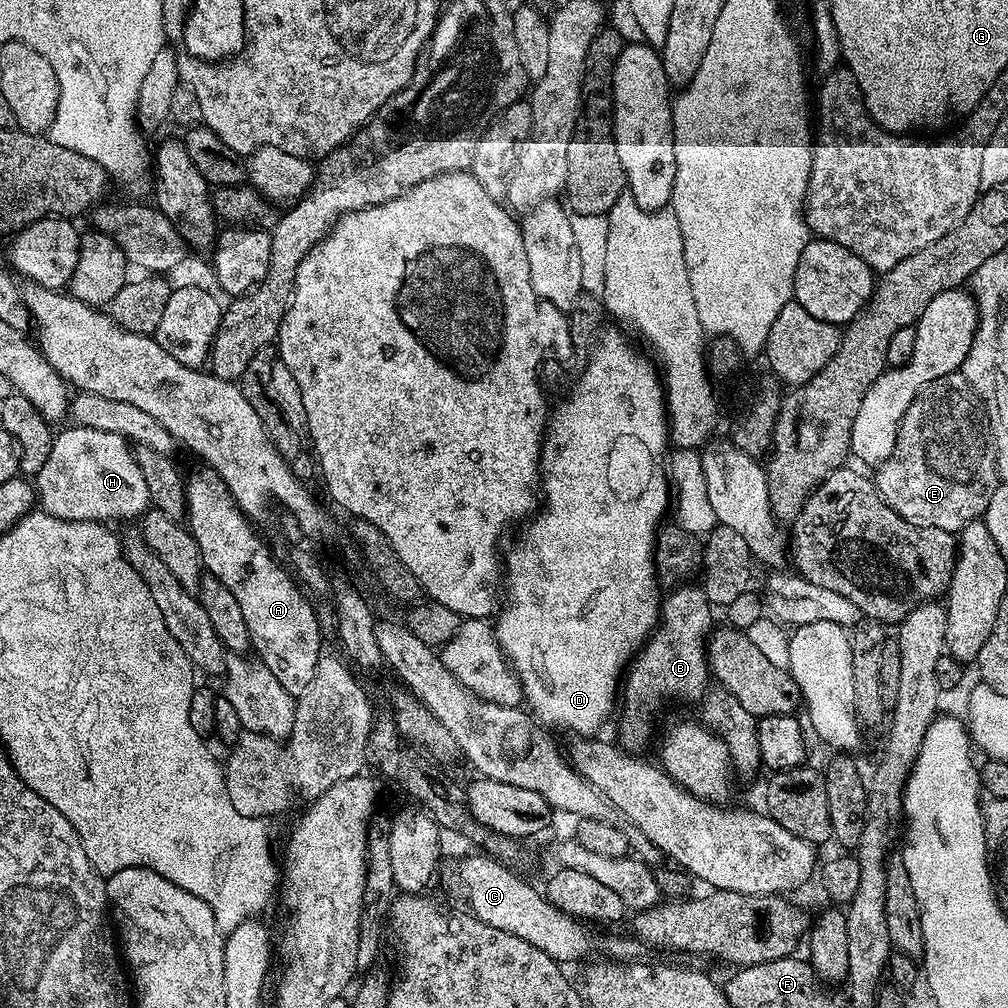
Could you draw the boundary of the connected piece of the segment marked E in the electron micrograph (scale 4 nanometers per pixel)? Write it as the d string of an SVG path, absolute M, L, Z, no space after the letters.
M963 371L946 374L921 388L920 393L914 398L914 402L910 402L910 410L906 410L906 414L902 418L896 445L890 454L890 458L886 458L883 464L875 469L875 472L874 483L880 497L894 511L902 514L902 518L906 518L906 522L917 524L923 528L937 528L956 534L959 533L960 529L965 528L971 520L978 520L983 517L986 506L990 506L990 497L993 496L996 485L1001 483L1001 478L996 472L996 447L992 444L992 433L988 426L987 411L982 401L980 401L980 395L970 386L970 382L966 382Z

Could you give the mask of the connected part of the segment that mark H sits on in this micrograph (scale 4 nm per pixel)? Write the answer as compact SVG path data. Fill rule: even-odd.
M67 427L53 435L50 458L46 458L42 470L38 470L34 478L35 499L38 501L39 511L63 520L97 522L128 520L131 516L143 517L144 513L149 511L150 501L146 490L146 478L142 478L142 470L138 470L133 445L118 434L110 434L110 430Z

